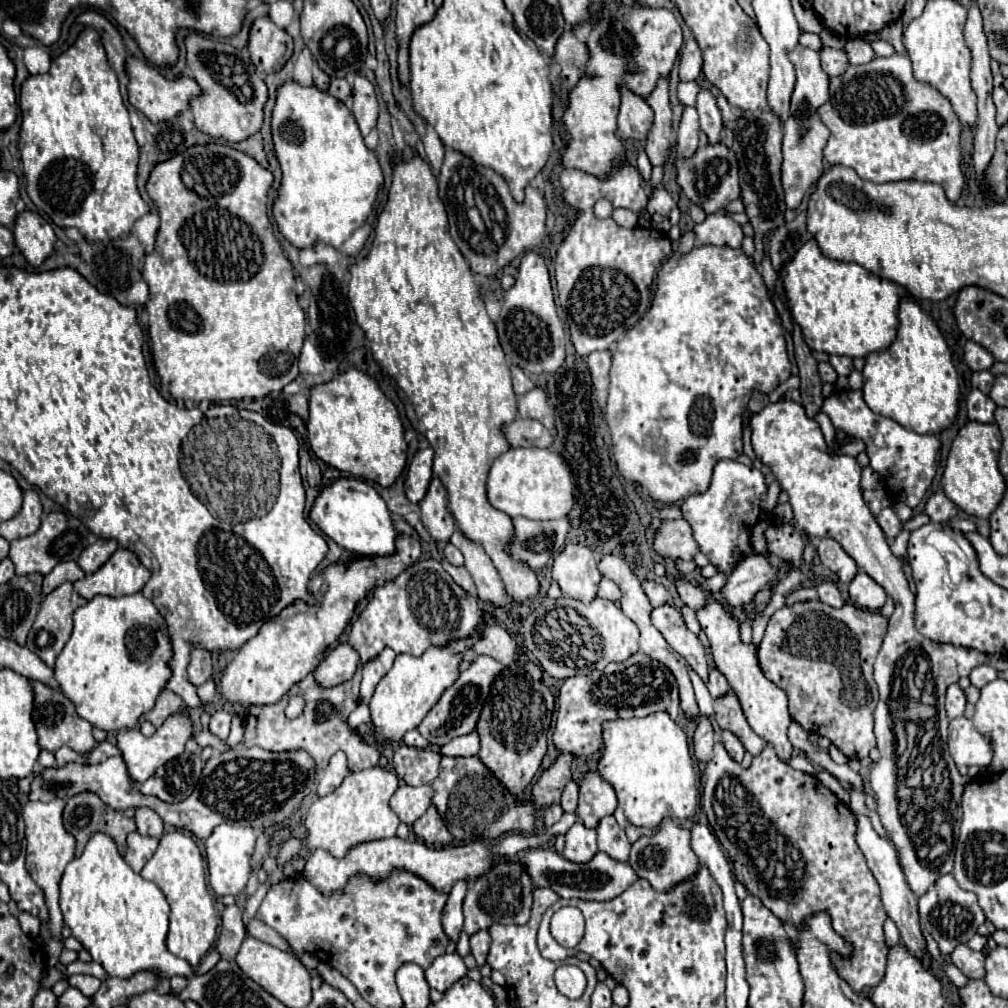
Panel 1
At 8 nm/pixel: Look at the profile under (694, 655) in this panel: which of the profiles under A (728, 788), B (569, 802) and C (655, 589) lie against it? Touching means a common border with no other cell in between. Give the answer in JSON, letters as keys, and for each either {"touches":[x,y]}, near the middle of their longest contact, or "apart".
{"A":"apart","B":"apart","C":{"touches":[665,604]}}

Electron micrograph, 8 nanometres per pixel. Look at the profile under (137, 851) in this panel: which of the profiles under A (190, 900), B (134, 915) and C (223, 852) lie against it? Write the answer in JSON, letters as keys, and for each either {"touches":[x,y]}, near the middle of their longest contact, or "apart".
{"A":{"touches":[150,857]},"B":{"touches":[129,866]},"C":"apart"}

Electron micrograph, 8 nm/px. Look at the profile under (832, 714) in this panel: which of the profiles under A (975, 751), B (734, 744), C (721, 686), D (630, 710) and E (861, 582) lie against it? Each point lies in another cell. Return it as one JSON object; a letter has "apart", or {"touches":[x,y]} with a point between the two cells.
{"A":"apart","B":"apart","C":"apart","D":"apart","E":{"touches":[862,607]}}

